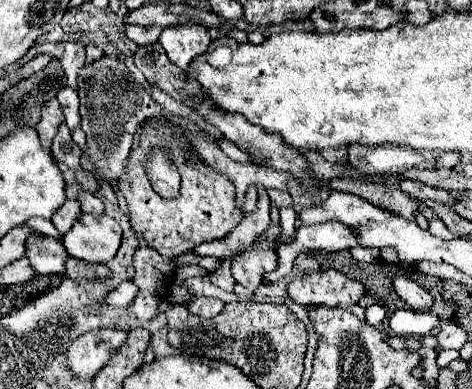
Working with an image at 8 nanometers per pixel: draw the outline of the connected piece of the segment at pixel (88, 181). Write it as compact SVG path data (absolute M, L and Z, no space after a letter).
M78 171L78 173L76 173L76 179L82 183L82 187L84 187L86 191L98 193L98 181L94 179L92 173L88 173L88 171Z

